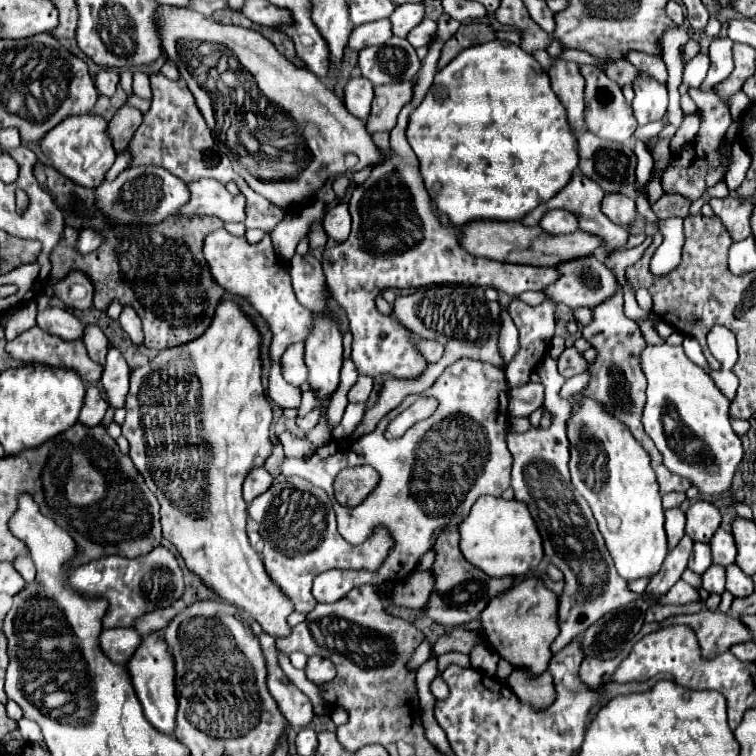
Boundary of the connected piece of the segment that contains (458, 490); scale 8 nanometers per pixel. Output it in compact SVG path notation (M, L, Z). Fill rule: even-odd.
M461 358L455 364L451 364L449 368L445 368L445 372L435 380L435 384L431 388L427 388L421 396L435 396L439 406L437 410L427 418L417 422L415 426L411 426L401 438L395 440L387 440L383 434L387 430L387 424L401 414L413 398L403 400L395 410L391 410L371 434L365 434L363 438L357 440L333 440L321 448L317 448L317 452L311 458L283 458L279 470L283 476L301 476L305 480L309 480L315 486L321 486L333 506L335 506L335 514L337 514L337 526L339 526L339 534L349 542L349 544L361 544L365 538L369 538L371 530L377 524L383 524L387 528L391 528L393 538L395 538L395 548L389 554L389 558L385 560L385 564L375 570L327 570L323 574L319 574L313 582L313 594L317 602L335 602L339 598L343 598L349 590L361 586L361 584L381 584L381 582L399 582L403 578L407 578L407 574L411 574L415 570L417 558L421 554L425 554L437 534L445 528L445 524L459 524L471 510L471 506L475 504L475 500L483 494L491 494L491 496L501 496L507 488L509 488L509 472L511 472L511 454L507 450L505 444L505 436L509 430L509 414L507 414L507 394L509 394L509 386L507 386L507 378L503 368L489 364L489 362L479 362L479 360L471 360L471 358ZM351 466L373 466L381 480L379 486L367 496L365 502L361 502L355 508L347 508L341 506L335 496L333 496L333 480L335 476L343 470L343 468L351 468Z

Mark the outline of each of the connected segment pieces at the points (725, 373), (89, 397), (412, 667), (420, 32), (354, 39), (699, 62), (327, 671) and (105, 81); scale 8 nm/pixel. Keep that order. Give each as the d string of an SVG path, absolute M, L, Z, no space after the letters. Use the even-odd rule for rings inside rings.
M721 368L721 370L711 370L709 374L711 374L711 378L715 380L715 384L721 388L721 392L723 392L729 400L733 400L735 390L737 390L737 384L739 384L737 376L735 376L731 370L727 370L727 368Z
M93 386L87 388L85 392L85 400L83 400L83 408L79 414L79 422L85 426L97 426L101 422L101 418L105 416L107 410L107 400L101 396L101 392Z
M427 640L423 642L416 648L411 659L407 663L407 669L409 671L416 671L424 662L430 658L431 645Z
M425 18L421 24L417 24L409 34L407 34L407 42L413 46L413 48L419 48L419 46L427 46L431 42L431 38L435 38L435 22Z
M379 20L379 22L367 22L367 26L355 26L349 34L347 40L347 48L349 50L363 50L367 46L375 46L375 44L383 44L393 36L391 32L391 24L389 20Z
M699 54L691 62L687 62L685 70L683 70L681 92L685 94L689 88L699 88L703 84L703 80L705 80L707 70L709 70L709 58L705 54Z
M311 656L305 674L307 674L307 678L309 678L313 684L321 686L321 684L325 684L325 682L329 682L329 680L335 678L335 666L333 666L333 662L327 660L327 658Z
M101 70L101 72L97 74L97 78L95 78L97 90L99 90L103 96L107 96L107 98L111 98L111 96L115 94L117 84L119 84L119 74L113 72L113 70Z

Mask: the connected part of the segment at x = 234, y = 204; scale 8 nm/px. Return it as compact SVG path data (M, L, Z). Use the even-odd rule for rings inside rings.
M201 178L195 182L189 182L189 202L179 208L177 218L195 218L195 216L217 216L223 222L243 222L247 218L245 206L247 200L239 192L233 196L227 192L227 188L213 180L213 178Z

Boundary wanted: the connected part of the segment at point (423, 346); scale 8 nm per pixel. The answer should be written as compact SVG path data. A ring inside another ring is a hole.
M419 340L415 348L427 362L437 362L443 356L443 346L435 340Z

